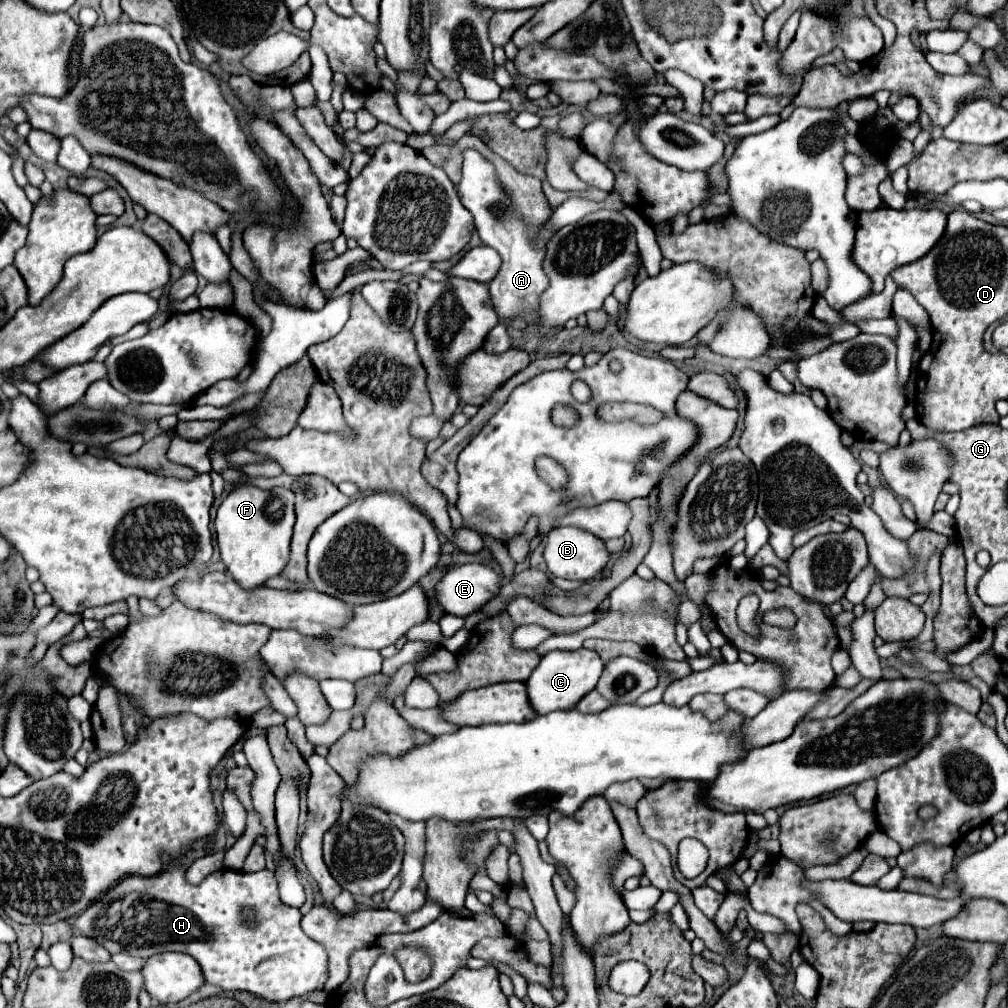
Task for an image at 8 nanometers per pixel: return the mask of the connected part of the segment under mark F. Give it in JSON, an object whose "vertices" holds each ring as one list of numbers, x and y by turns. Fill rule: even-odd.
{"vertices":[[238,485,218,507,214,521,220,557,230,577,242,589,262,587,270,577,282,575,290,557,290,539,294,527,294,493,284,487,270,491,254,485]]}

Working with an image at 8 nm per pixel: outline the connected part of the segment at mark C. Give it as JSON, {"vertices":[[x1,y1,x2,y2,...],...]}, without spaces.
{"vertices":[[578,649,578,651,550,651,540,659,540,665,530,675,528,683,528,697,532,707,538,715,556,711,556,709,572,709,576,703,596,687,602,675,604,663,596,651]]}

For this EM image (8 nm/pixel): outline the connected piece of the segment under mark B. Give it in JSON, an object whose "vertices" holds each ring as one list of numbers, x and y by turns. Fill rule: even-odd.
{"vertices":[[556,527,546,535,544,543,546,543,544,559,546,559,548,571,562,579,592,581,594,577,598,577,602,573,602,569,610,561,610,553,608,553,604,541,578,527]]}

